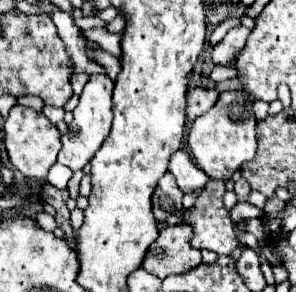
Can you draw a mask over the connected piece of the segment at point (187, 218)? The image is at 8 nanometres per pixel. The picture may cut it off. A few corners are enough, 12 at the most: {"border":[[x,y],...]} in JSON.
{"border":[[209,181],[181,215],[191,245],[217,255],[237,249],[223,205],[225,183]]}

